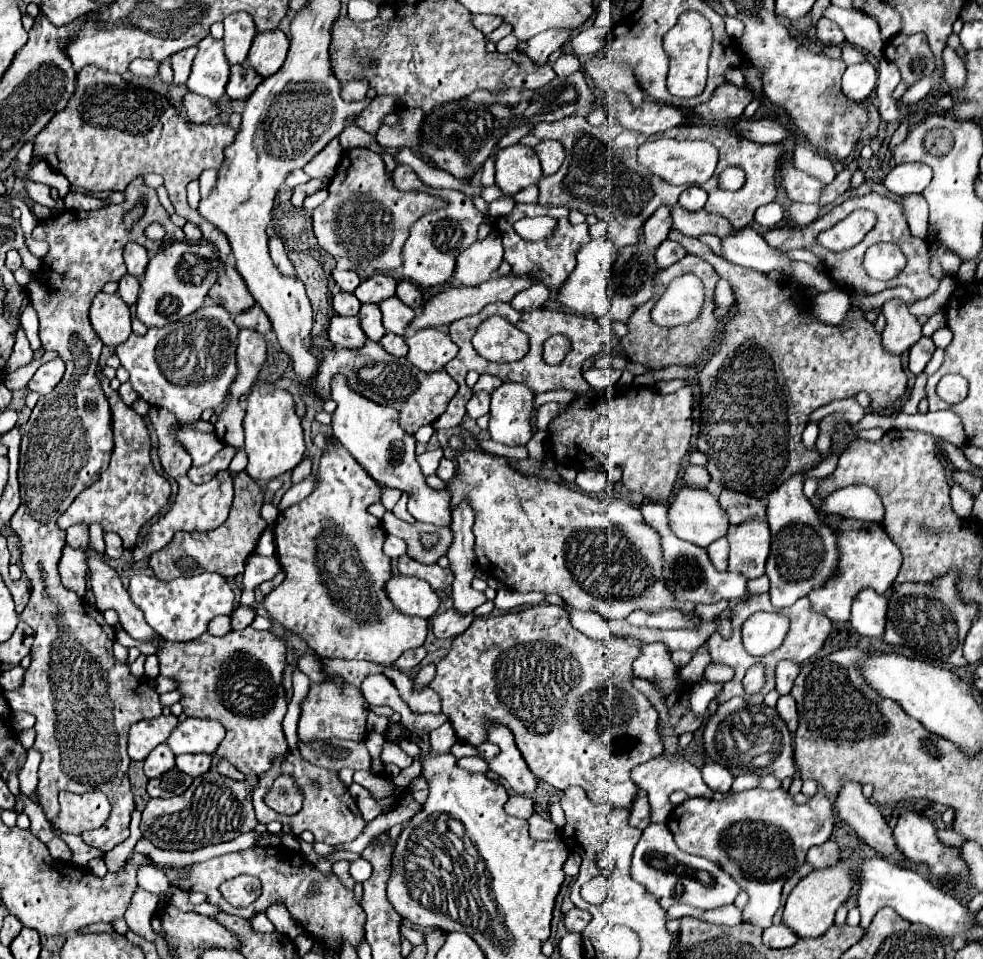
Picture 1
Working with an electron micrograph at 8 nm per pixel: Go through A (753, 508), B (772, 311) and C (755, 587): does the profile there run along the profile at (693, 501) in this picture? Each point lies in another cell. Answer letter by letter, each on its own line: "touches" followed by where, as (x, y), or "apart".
A: touches (724, 511)
B: touches (708, 472)
C: apart

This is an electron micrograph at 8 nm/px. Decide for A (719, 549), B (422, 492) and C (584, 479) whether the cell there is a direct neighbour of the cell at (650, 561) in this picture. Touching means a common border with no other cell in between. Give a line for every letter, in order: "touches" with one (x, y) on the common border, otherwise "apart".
A: apart
B: touches (450, 498)
C: touches (587, 493)

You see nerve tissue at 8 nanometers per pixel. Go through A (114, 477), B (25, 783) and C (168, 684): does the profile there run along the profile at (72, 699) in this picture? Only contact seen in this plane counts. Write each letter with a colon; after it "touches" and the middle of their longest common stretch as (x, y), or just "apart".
A: touches (111, 451)
B: touches (37, 772)
C: touches (155, 688)

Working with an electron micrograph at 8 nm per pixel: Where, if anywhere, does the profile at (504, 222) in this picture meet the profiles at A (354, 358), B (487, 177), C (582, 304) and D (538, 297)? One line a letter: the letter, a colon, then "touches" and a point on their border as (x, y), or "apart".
A: apart
B: apart
C: touches (570, 272)
D: touches (545, 284)

